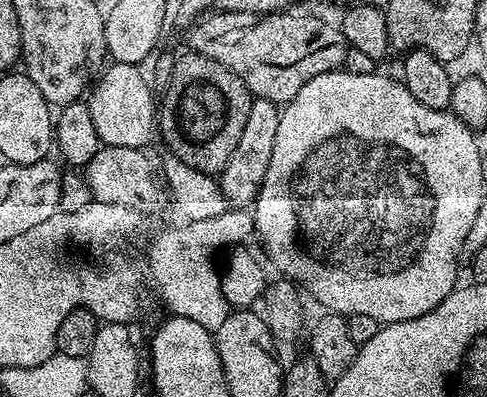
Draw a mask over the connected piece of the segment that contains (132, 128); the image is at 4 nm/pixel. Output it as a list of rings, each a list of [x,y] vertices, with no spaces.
[[[115,62],[108,65],[96,81],[87,103],[102,145],[142,149],[155,136],[157,102],[153,100],[150,81],[147,78],[145,80],[140,70],[138,65]]]

